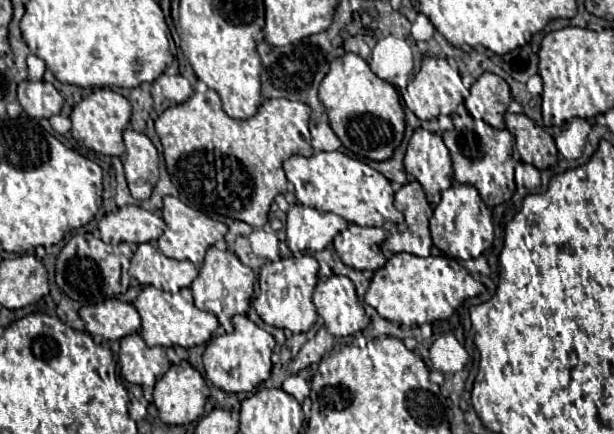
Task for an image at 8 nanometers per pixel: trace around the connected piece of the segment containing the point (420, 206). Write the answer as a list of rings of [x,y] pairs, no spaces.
[[[410,181],[396,191],[396,209],[404,213],[404,221],[398,229],[390,233],[390,237],[381,245],[387,258],[396,253],[412,253],[418,257],[430,255],[430,231],[428,219],[432,217],[432,207],[426,201],[424,189],[418,181]]]

